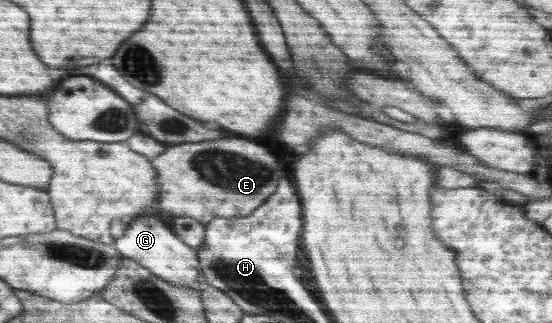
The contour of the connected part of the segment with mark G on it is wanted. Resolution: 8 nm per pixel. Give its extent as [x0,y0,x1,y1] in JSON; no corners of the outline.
[113,215,201,288]

